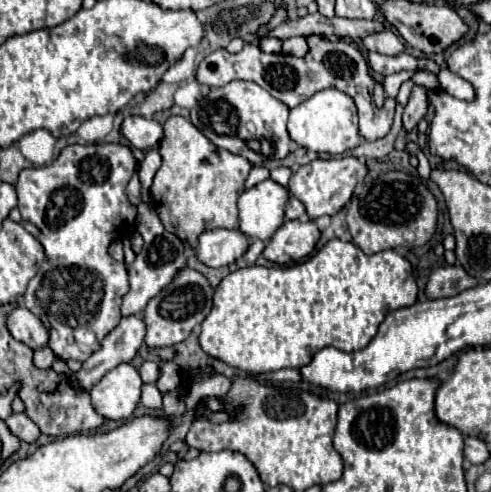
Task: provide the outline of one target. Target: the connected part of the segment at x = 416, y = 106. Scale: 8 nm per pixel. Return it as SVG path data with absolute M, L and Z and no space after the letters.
M416 87L412 91L412 97L408 101L408 105L404 107L404 129L406 131L414 131L418 127L418 121L424 117L426 113L426 107L428 107L428 99L426 99L426 89L424 87Z

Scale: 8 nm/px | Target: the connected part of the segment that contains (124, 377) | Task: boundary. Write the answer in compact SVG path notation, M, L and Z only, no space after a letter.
M122 363L116 369L108 371L90 389L96 413L114 421L132 417L136 405L140 403L140 393L142 377L130 363Z

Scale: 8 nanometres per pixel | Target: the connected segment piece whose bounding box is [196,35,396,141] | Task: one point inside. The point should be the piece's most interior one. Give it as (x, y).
(292, 80)

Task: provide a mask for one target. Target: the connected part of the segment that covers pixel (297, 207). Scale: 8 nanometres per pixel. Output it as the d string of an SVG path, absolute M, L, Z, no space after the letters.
M288 197L288 205L286 205L286 217L288 219L304 219L306 217L306 209L304 205L296 199L296 197Z

